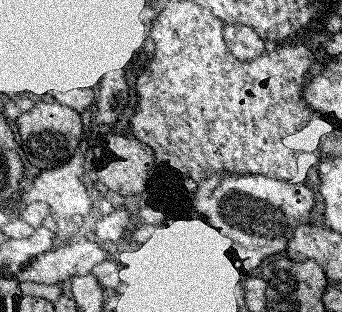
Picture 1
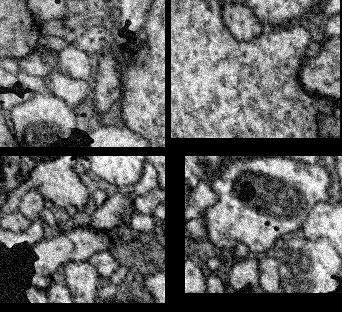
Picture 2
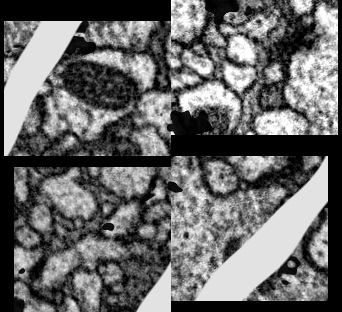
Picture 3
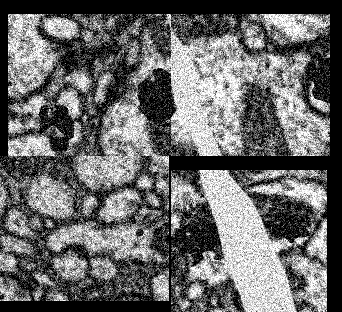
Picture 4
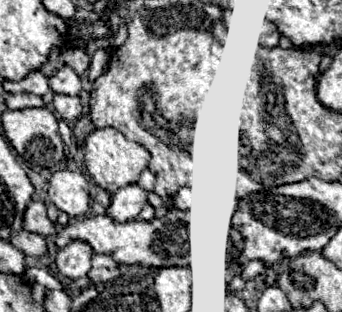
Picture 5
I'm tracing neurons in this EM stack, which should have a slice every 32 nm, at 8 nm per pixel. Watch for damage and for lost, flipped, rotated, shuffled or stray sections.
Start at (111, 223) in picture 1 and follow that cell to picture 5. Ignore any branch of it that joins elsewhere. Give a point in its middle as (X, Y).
(127, 205)

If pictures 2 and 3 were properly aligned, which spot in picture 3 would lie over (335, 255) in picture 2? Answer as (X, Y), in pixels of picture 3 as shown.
(161, 144)

